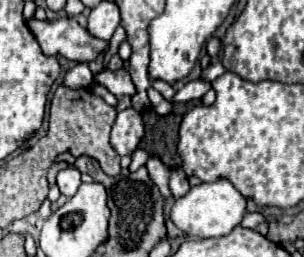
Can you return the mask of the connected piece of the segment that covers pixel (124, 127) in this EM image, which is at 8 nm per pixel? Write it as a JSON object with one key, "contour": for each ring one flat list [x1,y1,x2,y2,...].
{"contour":[[128,108,117,113,115,123,110,133,110,144,114,151,126,155,138,149,145,133,141,113]]}

